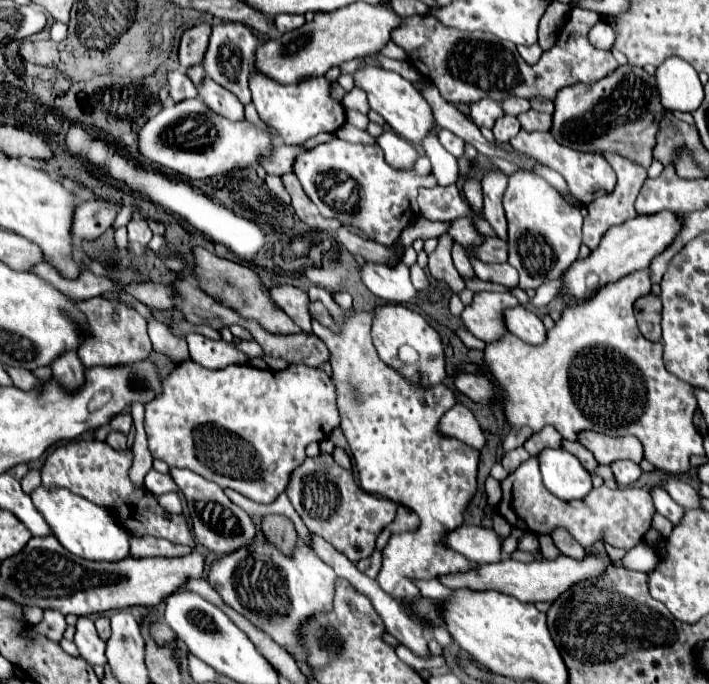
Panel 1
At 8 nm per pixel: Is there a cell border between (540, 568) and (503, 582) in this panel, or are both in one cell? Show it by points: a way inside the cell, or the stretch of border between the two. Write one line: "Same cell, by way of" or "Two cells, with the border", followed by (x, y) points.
Same cell, by way of (522, 579)

